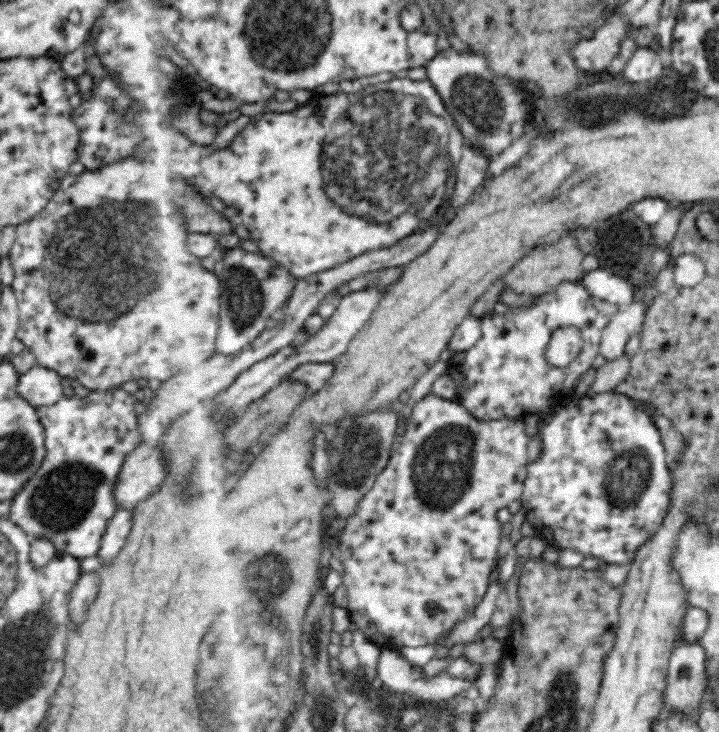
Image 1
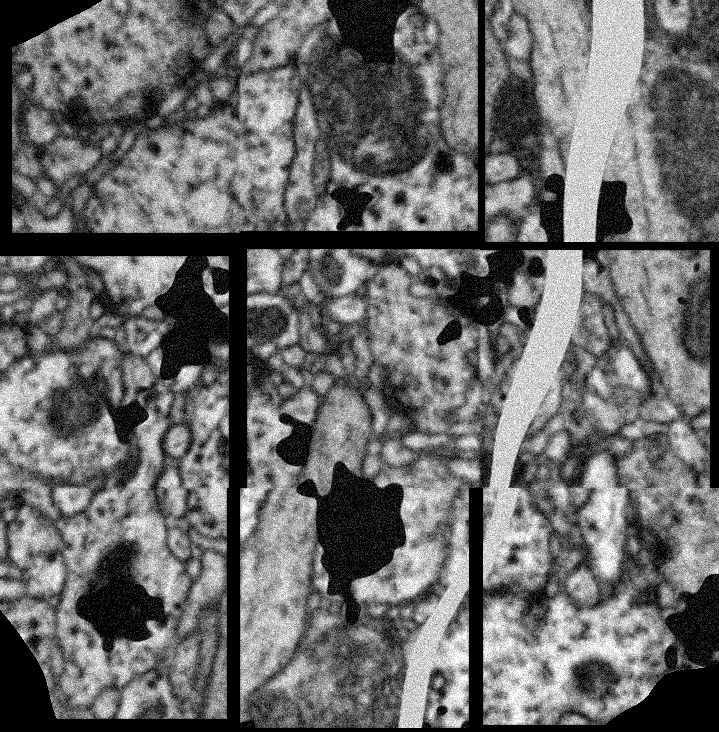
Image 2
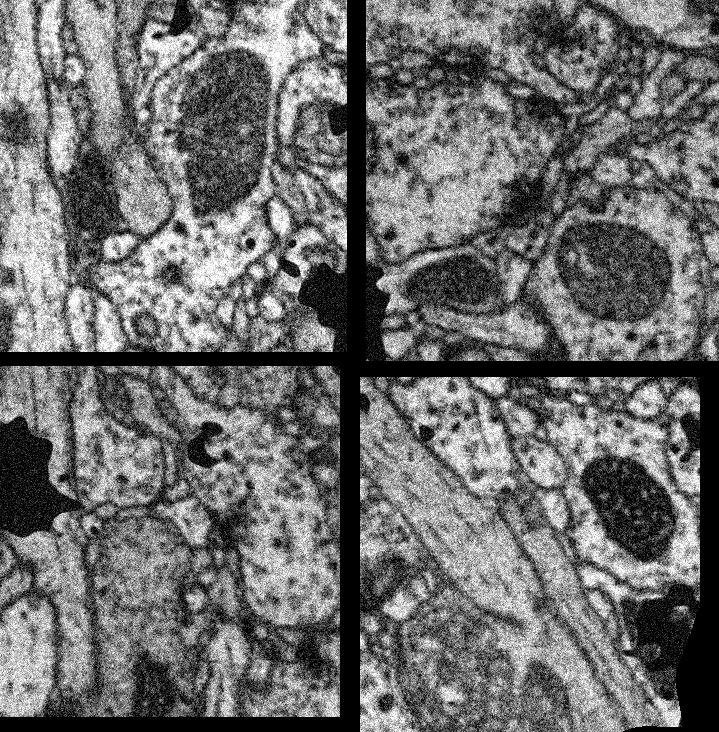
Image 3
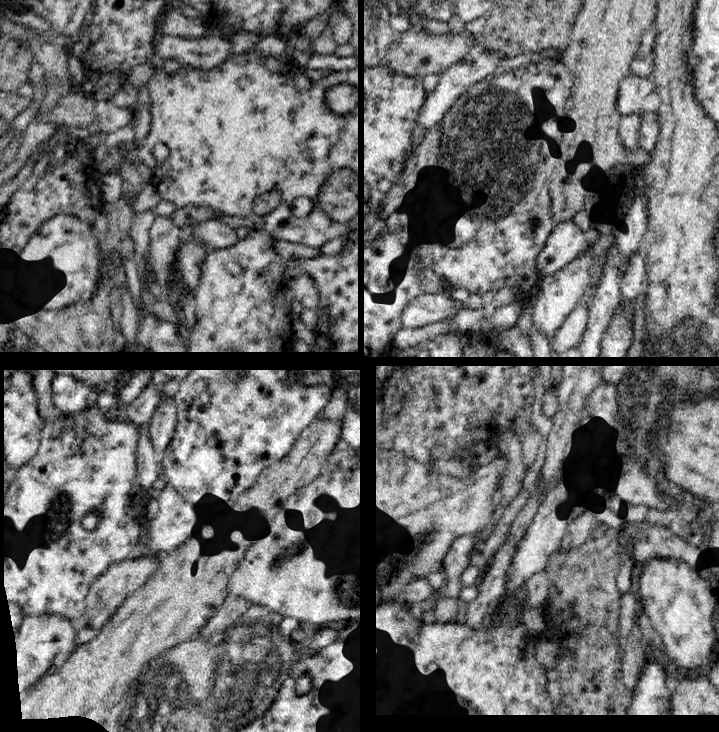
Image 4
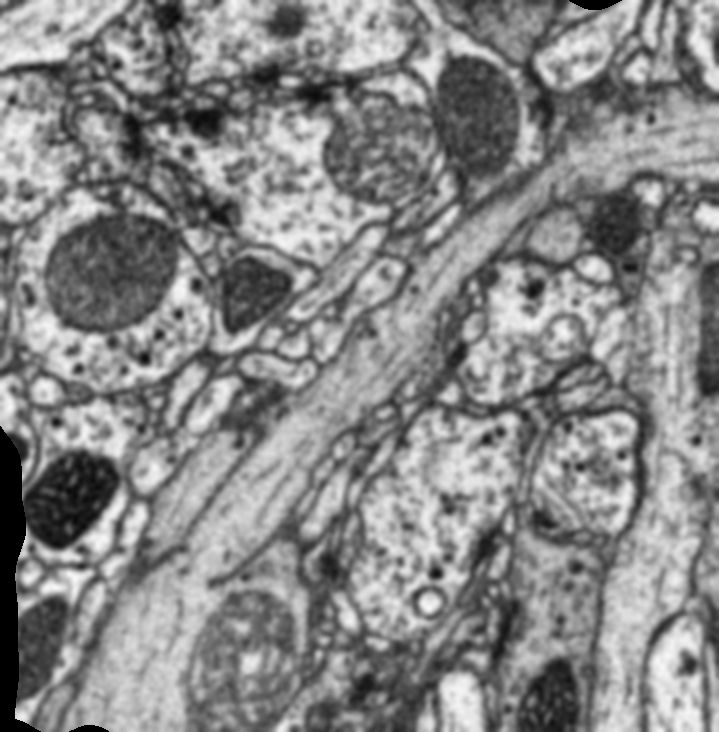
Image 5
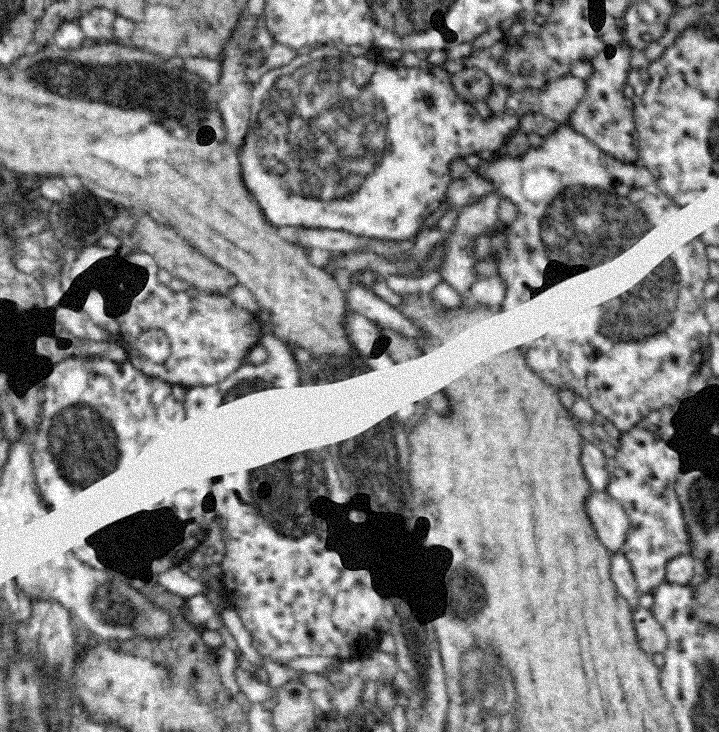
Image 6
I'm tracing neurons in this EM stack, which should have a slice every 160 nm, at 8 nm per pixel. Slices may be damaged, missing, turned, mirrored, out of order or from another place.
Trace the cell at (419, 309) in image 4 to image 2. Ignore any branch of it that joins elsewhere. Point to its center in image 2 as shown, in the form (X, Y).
(349, 309)

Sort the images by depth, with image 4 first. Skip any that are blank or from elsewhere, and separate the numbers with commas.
4, 2, 3, 5, 1, 6

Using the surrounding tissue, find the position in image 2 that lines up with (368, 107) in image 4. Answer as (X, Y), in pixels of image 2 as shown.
(244, 121)

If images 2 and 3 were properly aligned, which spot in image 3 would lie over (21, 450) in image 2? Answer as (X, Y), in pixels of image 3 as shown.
(686, 295)

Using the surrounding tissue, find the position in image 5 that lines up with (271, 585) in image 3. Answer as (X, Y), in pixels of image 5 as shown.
(427, 600)

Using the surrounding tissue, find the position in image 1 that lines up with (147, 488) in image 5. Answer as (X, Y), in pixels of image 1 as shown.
(146, 479)

